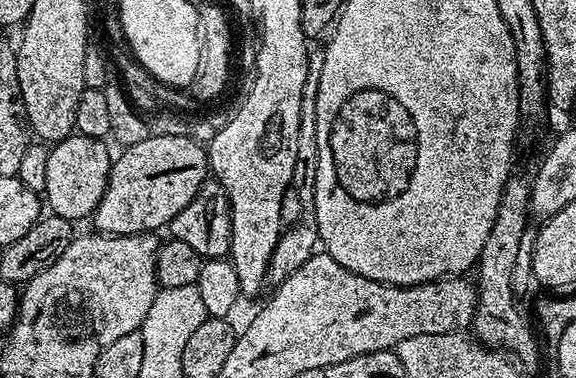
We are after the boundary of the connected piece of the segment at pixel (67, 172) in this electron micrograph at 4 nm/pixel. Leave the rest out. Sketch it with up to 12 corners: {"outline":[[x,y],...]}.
{"outline":[[75,132],[50,146],[44,198],[53,213],[89,219],[112,154]]}

